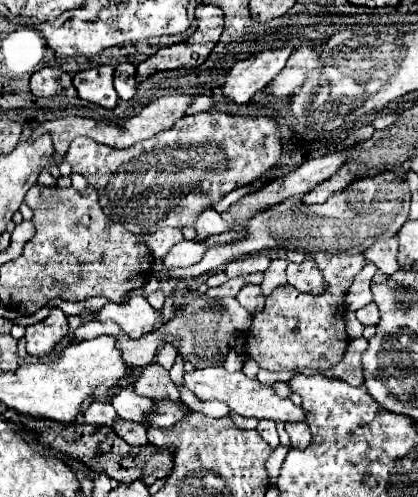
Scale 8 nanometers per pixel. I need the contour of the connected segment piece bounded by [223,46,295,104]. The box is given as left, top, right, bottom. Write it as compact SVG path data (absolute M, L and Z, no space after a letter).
M285 46L277 50L263 50L251 54L245 60L239 60L227 76L223 86L223 96L237 104L245 104L253 98L255 92L265 88L285 66L287 58L295 52L295 48Z

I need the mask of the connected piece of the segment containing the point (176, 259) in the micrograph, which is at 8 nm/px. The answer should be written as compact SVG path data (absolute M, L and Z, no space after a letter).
M183 240L179 244L175 244L169 254L163 258L163 264L165 268L171 268L171 266L191 266L195 262L201 260L201 256L205 254L209 246L203 244L203 242L195 242L195 240Z

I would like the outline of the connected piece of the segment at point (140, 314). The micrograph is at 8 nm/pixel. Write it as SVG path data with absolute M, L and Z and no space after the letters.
M137 292L131 294L131 298L125 306L109 302L107 306L103 306L95 312L91 312L91 310L81 312L79 318L83 324L93 322L93 320L95 322L115 322L127 338L141 338L143 334L151 332L157 322L157 314L151 308L151 304Z

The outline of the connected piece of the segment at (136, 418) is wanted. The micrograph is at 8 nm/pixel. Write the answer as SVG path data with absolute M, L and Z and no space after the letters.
M125 388L119 394L115 394L113 400L111 400L111 404L113 404L115 412L121 418L133 420L133 422L143 422L145 414L155 410L155 402L153 400L135 394L131 388Z

